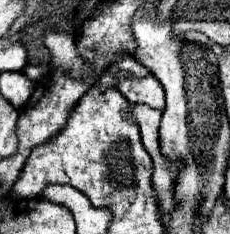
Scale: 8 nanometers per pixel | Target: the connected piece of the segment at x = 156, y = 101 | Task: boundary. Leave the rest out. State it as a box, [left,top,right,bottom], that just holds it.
[117,74,165,110]

